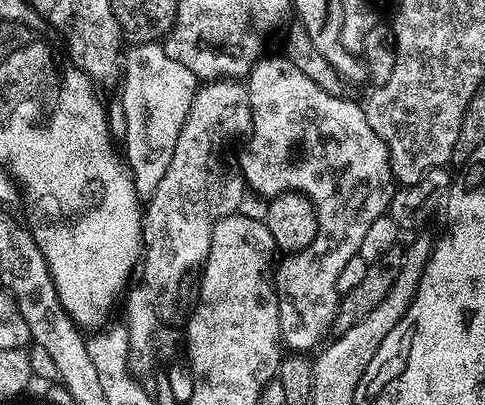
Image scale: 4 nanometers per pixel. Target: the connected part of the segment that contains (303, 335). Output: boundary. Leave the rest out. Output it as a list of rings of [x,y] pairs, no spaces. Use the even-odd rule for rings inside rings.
[[[266,54],[251,64],[246,93],[250,99],[248,123],[254,129],[250,132],[250,149],[242,156],[245,183],[248,185],[254,176],[262,176],[259,197],[273,198],[282,192],[303,192],[318,211],[318,233],[314,241],[304,250],[287,255],[283,259],[286,261],[282,265],[279,263],[272,272],[274,292],[278,295],[283,345],[295,353],[306,354],[309,348],[317,349],[331,335],[340,305],[338,279],[348,262],[358,255],[372,222],[387,215],[396,191],[396,181],[388,150],[380,134],[368,126],[365,107],[346,96],[333,96],[320,90],[320,86],[303,71],[296,70],[285,55]]]

